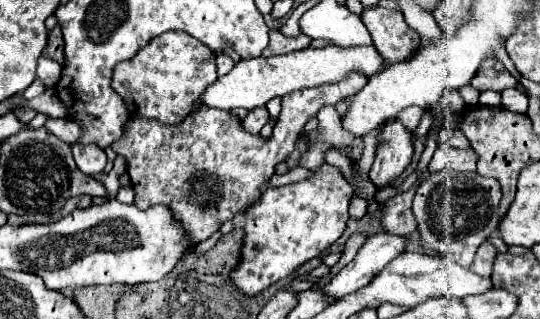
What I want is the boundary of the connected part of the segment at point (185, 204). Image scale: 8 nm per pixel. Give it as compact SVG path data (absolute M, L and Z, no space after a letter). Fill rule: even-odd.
M349 72L343 80L333 84L321 84L315 88L297 90L293 94L287 94L281 98L281 114L273 128L273 136L269 140L263 140L261 136L253 136L243 130L241 120L233 116L227 110L217 108L201 108L193 112L181 128L169 128L167 124L161 124L157 120L145 120L145 118L131 118L125 124L125 136L113 144L113 150L117 154L123 154L127 158L127 174L131 178L131 186L135 190L135 206L137 208L149 208L153 204L171 204L171 210L189 234L189 238L199 244L207 240L213 232L219 230L219 224L225 220L231 220L237 212L243 212L253 200L257 200L257 194L265 190L267 180L275 174L275 164L283 162L287 154L293 150L299 134L303 132L303 126L309 118L313 118L319 108L331 104L335 106L339 100L347 96L355 96L363 86L367 84L367 76L361 72Z

